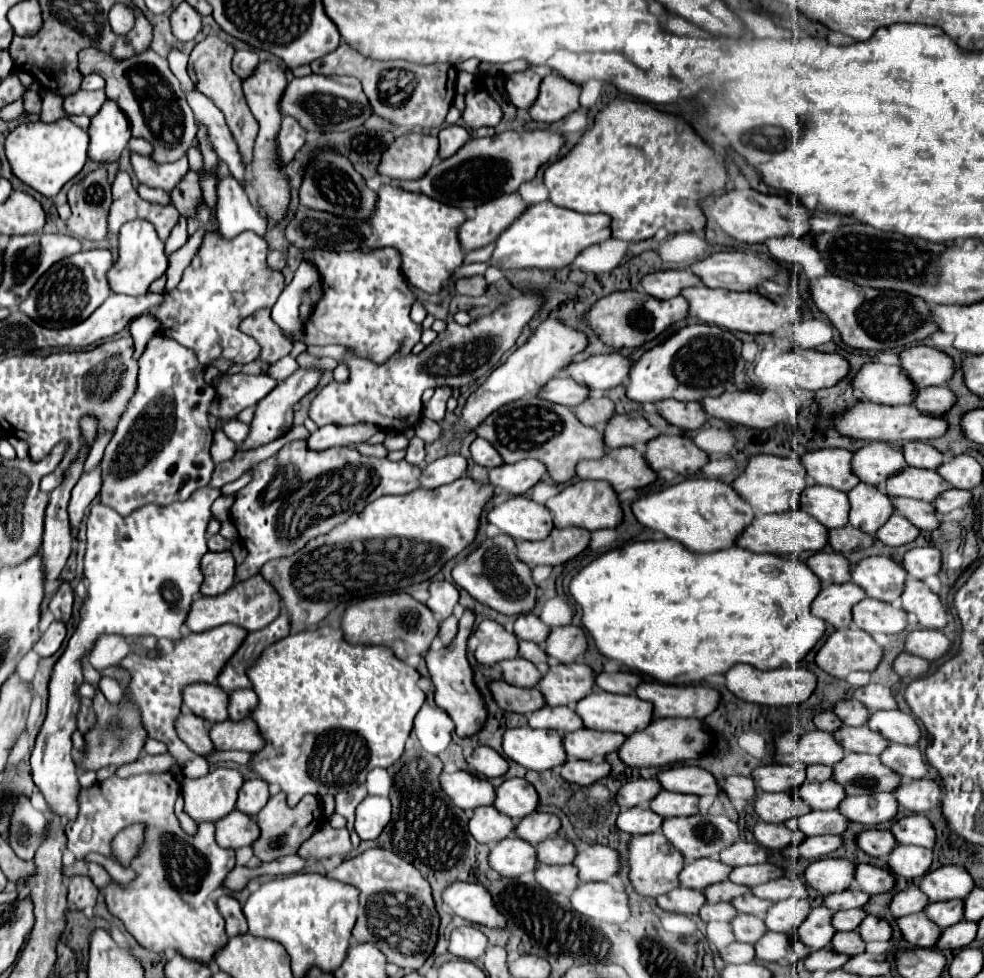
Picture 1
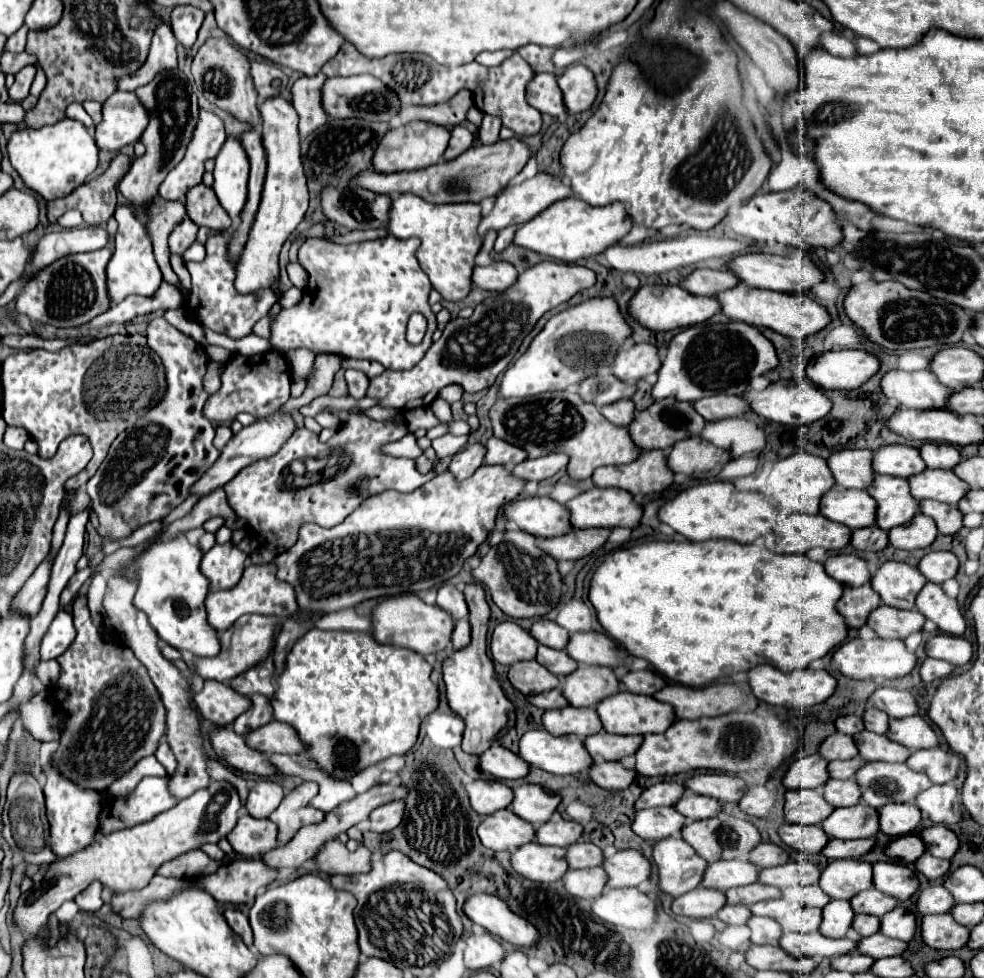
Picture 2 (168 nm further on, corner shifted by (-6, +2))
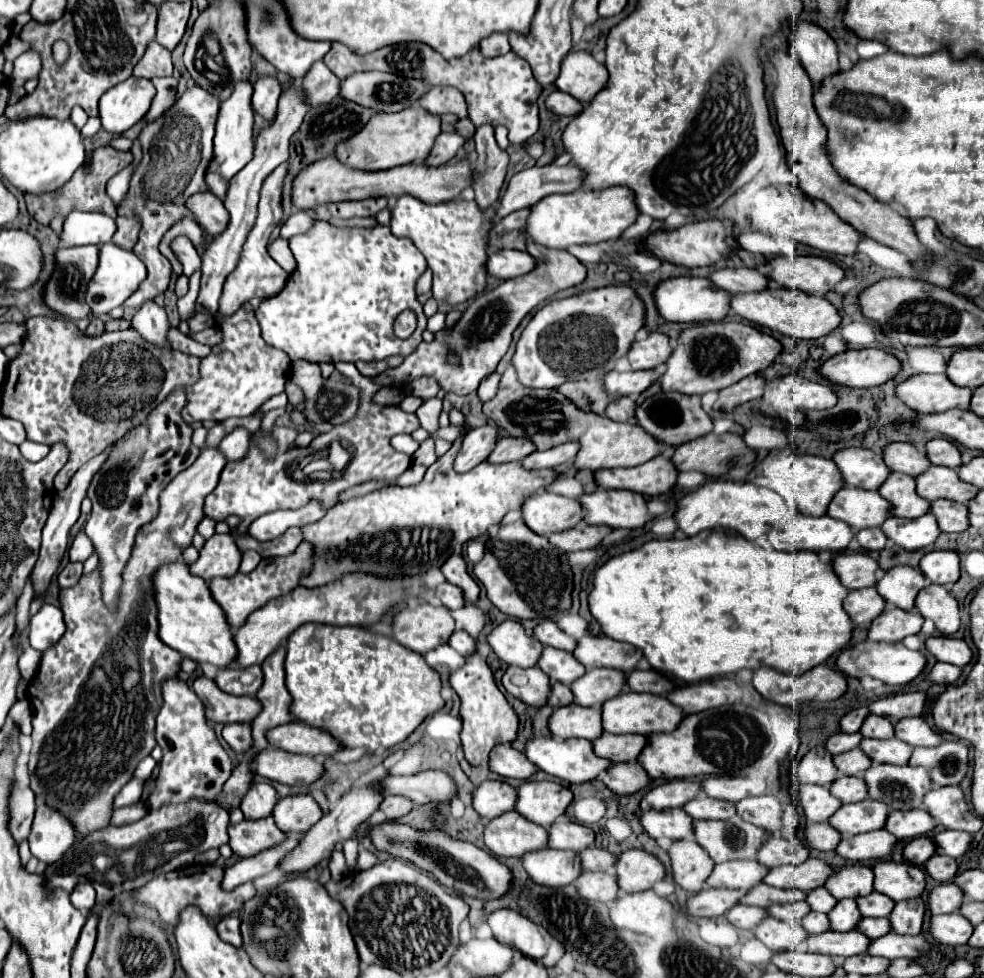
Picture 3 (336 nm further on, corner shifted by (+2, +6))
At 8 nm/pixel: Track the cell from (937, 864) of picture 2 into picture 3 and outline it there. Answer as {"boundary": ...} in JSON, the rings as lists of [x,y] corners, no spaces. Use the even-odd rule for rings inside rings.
{"boundary":[[[935,854],[927,864],[925,864],[925,870],[929,872],[929,876],[937,882],[949,882],[957,876],[957,870],[959,870],[959,864],[957,860],[953,860],[951,856],[939,856]]]}

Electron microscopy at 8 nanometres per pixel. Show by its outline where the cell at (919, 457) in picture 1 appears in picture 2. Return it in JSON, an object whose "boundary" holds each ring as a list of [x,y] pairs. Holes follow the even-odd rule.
{"boundary":[[[925,442],[919,452],[927,468],[953,468],[961,458],[955,446],[943,442]]]}

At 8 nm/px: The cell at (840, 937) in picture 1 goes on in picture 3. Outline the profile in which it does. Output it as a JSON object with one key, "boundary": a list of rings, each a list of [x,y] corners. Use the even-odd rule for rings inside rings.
{"boundary":[[[889,932],[887,936],[881,936],[879,940],[871,942],[869,954],[871,956],[883,956],[887,960],[897,960],[897,958],[921,958],[927,954],[931,944],[919,934],[919,936],[901,936],[897,932]]]}

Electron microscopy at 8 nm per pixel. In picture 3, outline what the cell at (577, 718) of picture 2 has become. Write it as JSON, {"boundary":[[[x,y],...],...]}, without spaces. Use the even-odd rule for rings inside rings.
{"boundary":[[[577,704],[563,706],[553,712],[549,718],[549,730],[553,736],[569,738],[587,738],[597,740],[603,734],[601,726],[601,708],[585,708]]]}

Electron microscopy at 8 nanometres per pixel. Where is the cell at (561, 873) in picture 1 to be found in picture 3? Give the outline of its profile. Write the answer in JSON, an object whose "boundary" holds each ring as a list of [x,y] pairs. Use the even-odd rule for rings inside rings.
{"boundary":[[[583,870],[583,876],[573,882],[587,900],[599,900],[603,904],[615,902],[619,896],[619,884],[617,884],[617,874],[609,872],[587,872]]]}

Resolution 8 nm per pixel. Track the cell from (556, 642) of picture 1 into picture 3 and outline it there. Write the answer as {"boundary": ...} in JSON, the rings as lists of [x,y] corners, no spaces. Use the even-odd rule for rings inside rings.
{"boundary":[[[583,636],[573,652],[573,656],[587,668],[617,668],[623,672],[633,672],[637,662],[641,660],[639,648],[611,640],[607,636]]]}

